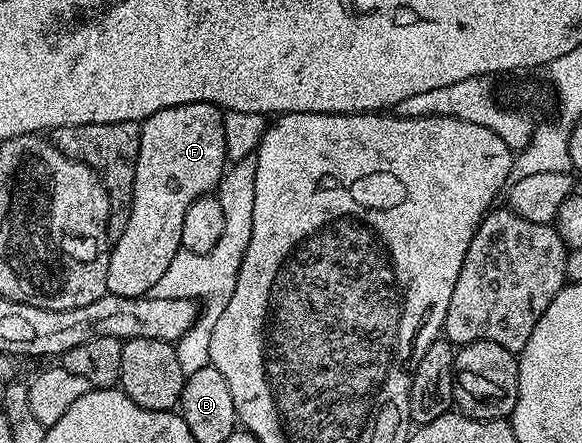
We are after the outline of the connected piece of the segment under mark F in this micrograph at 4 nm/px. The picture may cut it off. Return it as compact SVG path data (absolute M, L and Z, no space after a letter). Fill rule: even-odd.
M189 103L160 109L141 124L134 204L124 233L113 240L110 249L109 294L146 297L156 281L169 276L174 258L180 255L184 213L221 180L227 166L222 117L223 112L212 103ZM170 159L174 159L174 167L170 167Z

